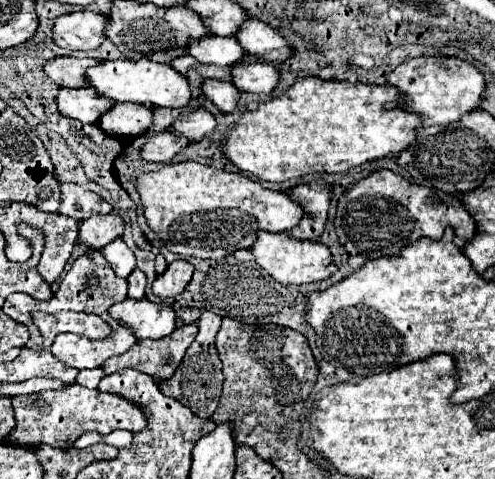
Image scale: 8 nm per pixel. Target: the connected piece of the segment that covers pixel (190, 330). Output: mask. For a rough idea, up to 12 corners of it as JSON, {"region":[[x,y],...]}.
{"region":[[197,324],[139,340],[103,364],[105,374],[135,368],[165,380],[197,336]]}

